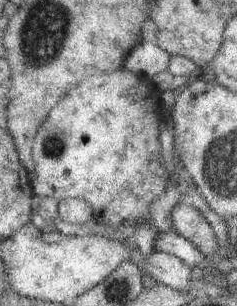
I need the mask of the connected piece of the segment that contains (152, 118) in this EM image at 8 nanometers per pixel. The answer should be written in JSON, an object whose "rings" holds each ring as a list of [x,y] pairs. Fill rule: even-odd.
{"rings":[[[124,67],[121,70],[94,75],[83,79],[77,87],[74,87],[62,100],[50,109],[46,120],[39,126],[32,143],[32,158],[35,164],[36,178],[30,182],[34,196],[47,196],[55,202],[65,198],[81,198],[92,207],[93,220],[117,228],[126,237],[133,237],[136,225],[139,222],[150,223],[150,203],[160,198],[167,187],[169,177],[162,167],[161,151],[159,149],[159,113],[151,111],[147,107],[149,93],[145,93],[145,83],[149,81],[147,76],[136,76],[127,72]]]}

